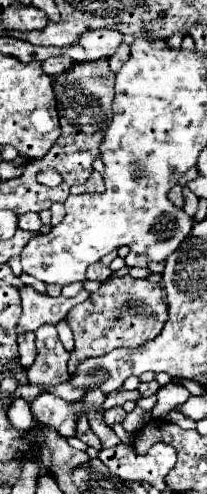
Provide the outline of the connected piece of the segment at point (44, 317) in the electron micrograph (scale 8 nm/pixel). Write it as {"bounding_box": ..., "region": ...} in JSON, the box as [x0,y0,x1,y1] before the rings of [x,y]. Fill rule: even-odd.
{"bounding_box":[18,286,88,332],"region":[[[22,286],[20,296],[22,296],[22,318],[18,322],[18,332],[20,330],[26,332],[26,330],[36,330],[42,324],[58,324],[60,320],[66,318],[72,306],[88,298],[88,292],[82,290],[74,298],[64,298],[64,296],[52,298],[36,292],[30,286]]]}

